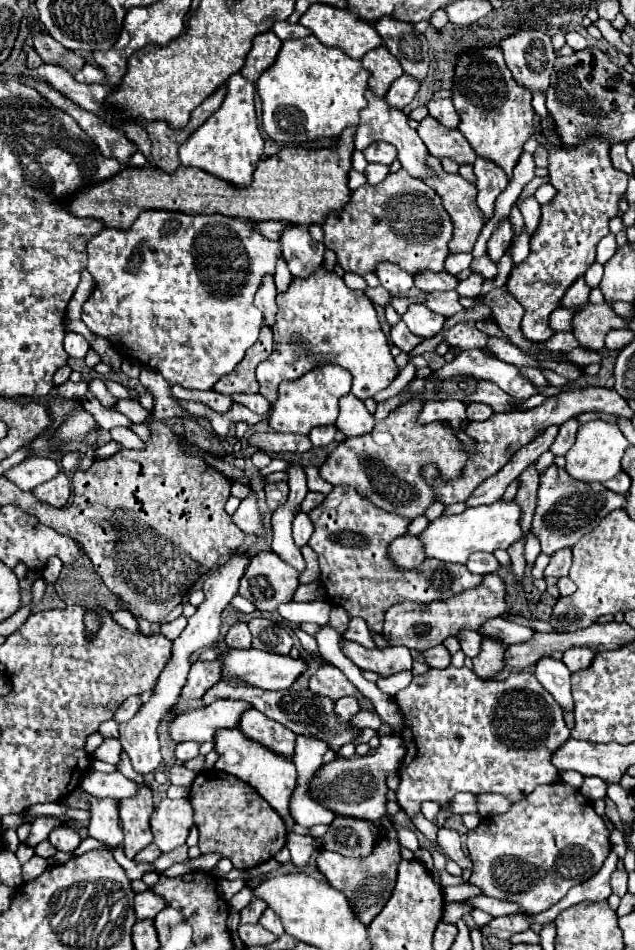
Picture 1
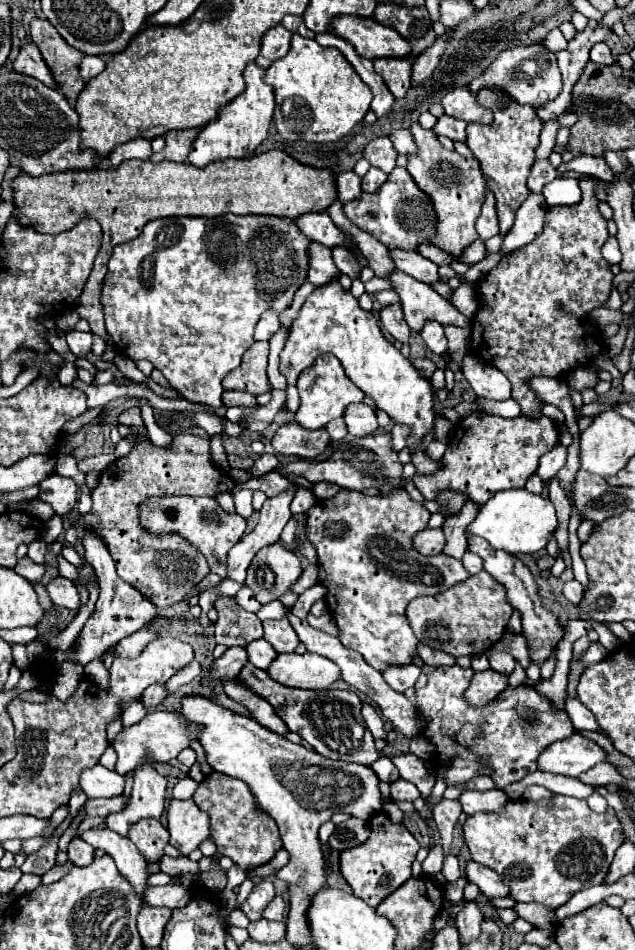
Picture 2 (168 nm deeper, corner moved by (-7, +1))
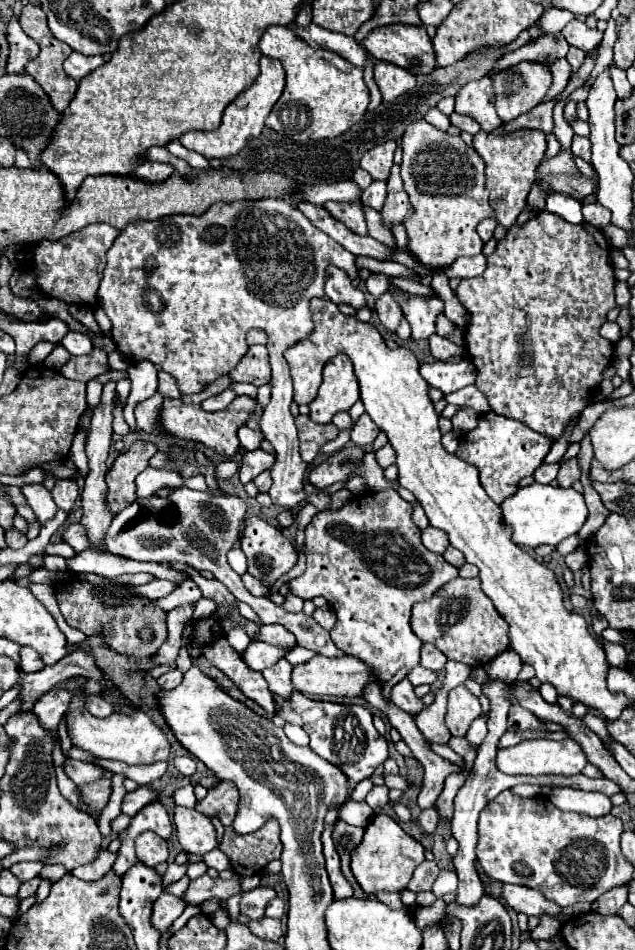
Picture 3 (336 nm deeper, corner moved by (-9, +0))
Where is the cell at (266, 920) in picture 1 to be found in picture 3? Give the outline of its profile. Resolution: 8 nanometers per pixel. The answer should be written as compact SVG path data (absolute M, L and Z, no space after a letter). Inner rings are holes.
M272 899L270 905L266 907L266 917L272 917L272 919L282 919L284 917L284 911L286 911L286 905L282 899Z

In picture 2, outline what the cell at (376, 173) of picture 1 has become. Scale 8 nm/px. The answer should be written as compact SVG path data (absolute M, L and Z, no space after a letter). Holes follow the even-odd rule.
M370 168L364 178L362 178L362 190L364 192L376 192L384 182L386 182L386 172L382 172L380 168Z

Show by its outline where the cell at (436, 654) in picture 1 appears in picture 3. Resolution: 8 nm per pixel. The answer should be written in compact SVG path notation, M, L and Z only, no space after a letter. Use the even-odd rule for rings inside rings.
M428 643L422 645L422 649L420 649L420 665L422 667L432 669L432 671L442 671L446 661L448 659L444 657L444 653L440 653L440 649L436 649L434 645L428 645Z

